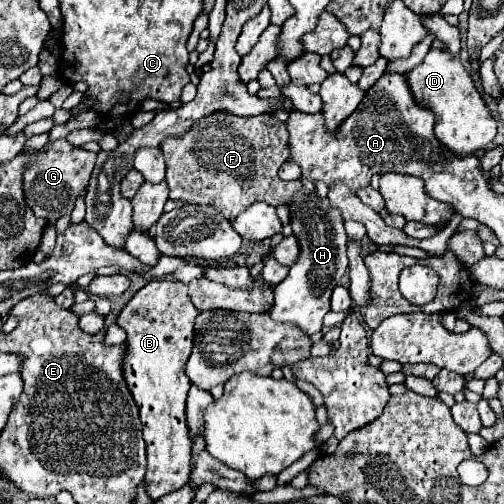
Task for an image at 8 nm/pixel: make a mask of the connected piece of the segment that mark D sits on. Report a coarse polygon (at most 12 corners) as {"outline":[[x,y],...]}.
{"outline":[[430,49],[406,73],[434,133],[458,155],[496,121],[460,57]]}

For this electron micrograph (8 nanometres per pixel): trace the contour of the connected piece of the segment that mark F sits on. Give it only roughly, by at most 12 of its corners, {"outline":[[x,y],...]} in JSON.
{"outline":[[216,111],[166,137],[170,199],[286,205],[288,129]]}

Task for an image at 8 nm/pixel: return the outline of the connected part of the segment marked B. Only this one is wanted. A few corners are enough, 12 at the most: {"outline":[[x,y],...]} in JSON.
{"outline":[[150,281],[116,323],[146,441],[146,495],[192,469],[184,375],[198,311]]}

